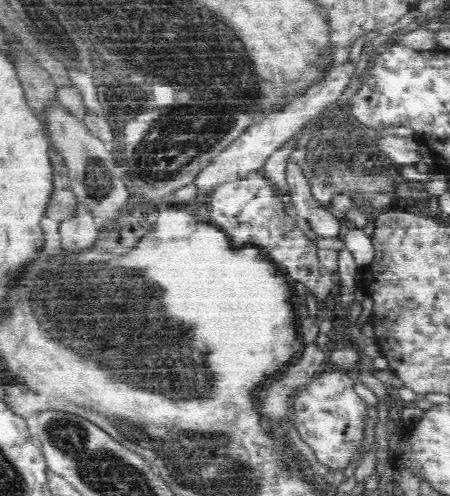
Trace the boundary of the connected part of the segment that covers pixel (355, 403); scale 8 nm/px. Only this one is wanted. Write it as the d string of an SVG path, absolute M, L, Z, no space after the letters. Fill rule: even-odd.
M324 368L300 389L294 398L294 427L302 441L312 447L316 459L330 472L342 471L358 453L368 417L366 403L354 391L355 379L349 372L334 372Z

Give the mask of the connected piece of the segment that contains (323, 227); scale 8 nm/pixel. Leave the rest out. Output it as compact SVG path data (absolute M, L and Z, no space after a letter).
M286 162L286 183L291 198L291 211L296 217L307 220L319 237L336 238L340 232L340 216L321 205L310 190L310 183L304 177L298 163Z

